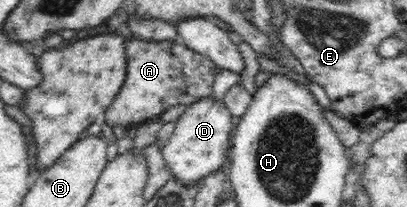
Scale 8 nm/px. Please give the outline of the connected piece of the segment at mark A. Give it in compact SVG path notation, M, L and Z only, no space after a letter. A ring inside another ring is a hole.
M134 37L134 41L126 45L125 53L128 60L126 78L105 112L105 123L111 127L138 127L152 117L161 116L172 105L189 105L212 93L216 77L213 62L184 43L178 45Z

